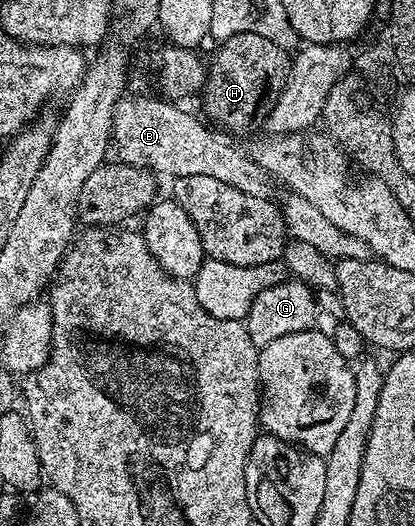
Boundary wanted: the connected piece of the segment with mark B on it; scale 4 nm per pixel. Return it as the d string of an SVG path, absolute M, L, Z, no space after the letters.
M140 96L137 100L122 98L116 104L116 113L112 119L112 138L115 159L122 164L135 168L146 168L161 177L175 178L206 174L206 178L218 178L242 194L254 194L254 198L269 199L268 173L262 171L247 151L239 152L233 141L221 136L217 131L208 132L205 121L199 115L191 116L179 103L164 98L147 100Z

